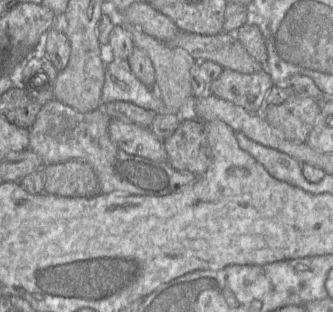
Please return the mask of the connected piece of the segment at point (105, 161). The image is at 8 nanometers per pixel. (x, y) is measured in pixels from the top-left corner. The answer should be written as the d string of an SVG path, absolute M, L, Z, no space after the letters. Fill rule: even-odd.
M55 99L44 104L33 125L29 129L29 147L45 165L79 160L87 162L94 169L100 183L101 193L122 193L141 196L165 196L174 193L195 181L198 176L190 171L178 171L168 162L155 162L141 156L130 155L119 149L110 139L109 124L111 118L101 110L81 113Z

